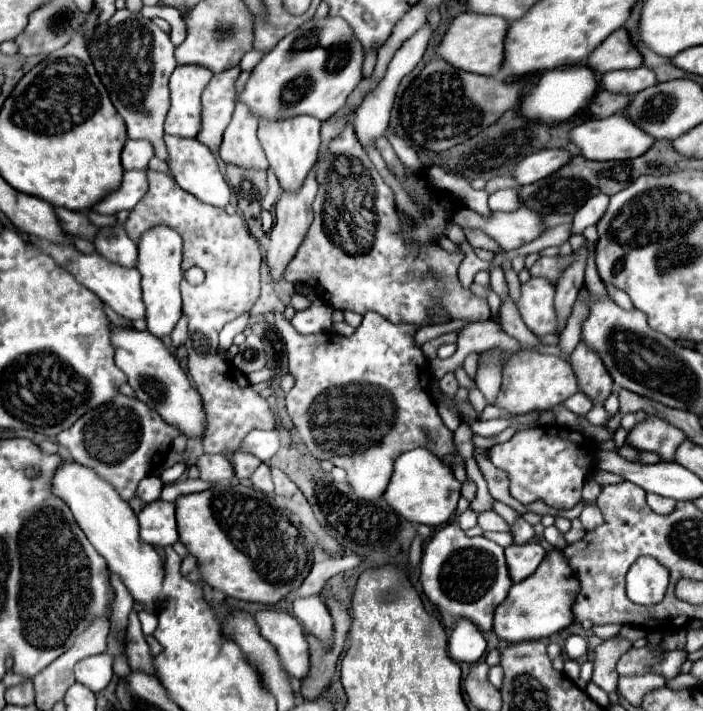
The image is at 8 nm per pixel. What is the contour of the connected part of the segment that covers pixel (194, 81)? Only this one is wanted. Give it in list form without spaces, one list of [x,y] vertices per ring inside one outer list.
[[[199,64],[177,66],[169,80],[171,108],[165,118],[165,134],[195,138],[201,128],[201,94],[213,72]]]

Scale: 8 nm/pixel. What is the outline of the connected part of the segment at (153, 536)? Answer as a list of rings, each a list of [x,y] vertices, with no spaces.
[[[155,500],[145,504],[139,512],[141,540],[151,546],[171,546],[177,542],[177,524],[175,524],[175,504],[165,500]]]

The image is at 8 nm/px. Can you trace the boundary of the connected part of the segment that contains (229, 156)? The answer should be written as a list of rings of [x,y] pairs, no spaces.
[[[241,72],[237,82],[235,82],[235,112],[225,128],[223,142],[219,148],[221,160],[231,162],[241,168],[257,168],[257,170],[267,170],[267,160],[263,154],[263,148],[257,140],[257,118],[255,114],[239,100],[239,94],[243,92],[243,84],[247,84],[251,76],[249,72]]]

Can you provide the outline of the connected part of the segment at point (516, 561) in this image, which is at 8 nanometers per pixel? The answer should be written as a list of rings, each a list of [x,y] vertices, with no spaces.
[[[527,542],[527,544],[513,544],[505,548],[505,558],[507,558],[507,568],[509,576],[513,582],[521,582],[527,576],[531,576],[541,560],[545,558],[545,550],[537,542]]]

